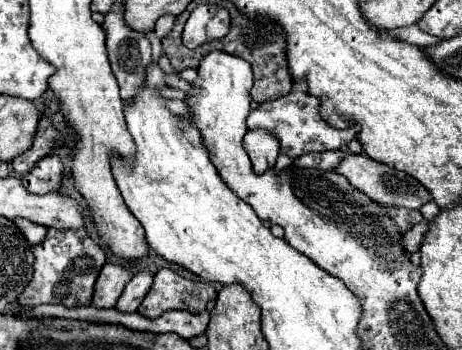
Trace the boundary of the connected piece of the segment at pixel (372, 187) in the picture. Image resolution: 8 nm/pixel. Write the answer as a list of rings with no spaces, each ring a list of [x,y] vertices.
[[[345,149],[345,157],[339,165],[333,167],[335,173],[343,175],[349,179],[349,183],[363,191],[367,197],[371,197],[375,203],[383,203],[383,205],[395,205],[395,207],[409,207],[409,209],[419,209],[421,205],[425,205],[427,201],[431,201],[431,193],[411,175],[397,171],[389,165],[377,163],[375,159],[367,157],[367,155],[357,155],[349,149]]]

